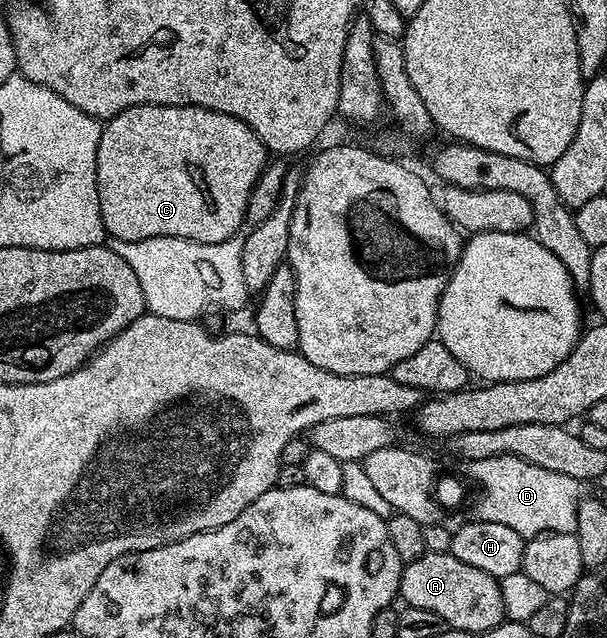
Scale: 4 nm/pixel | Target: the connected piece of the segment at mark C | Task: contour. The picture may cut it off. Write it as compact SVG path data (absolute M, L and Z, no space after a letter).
M166 104L131 106L104 121L99 138L97 185L99 186L99 210L105 223L105 231L110 237L113 235L115 239L126 240L129 244L135 243L136 240L147 242L151 238L159 238L160 236L174 236L175 238L194 240L204 244L223 242L242 231L245 224L247 200L251 198L251 190L266 163L267 149L265 143L257 137L255 130L251 130L251 126L239 122L239 118L231 118L231 114L223 114L199 106L167 106Z

